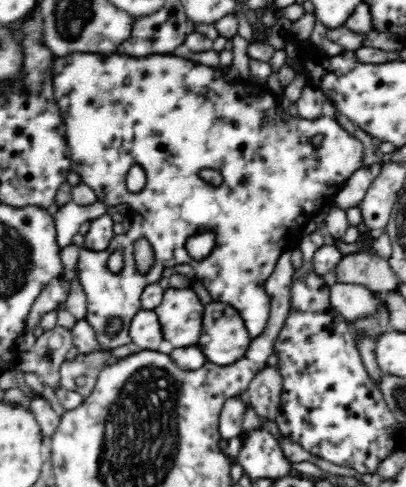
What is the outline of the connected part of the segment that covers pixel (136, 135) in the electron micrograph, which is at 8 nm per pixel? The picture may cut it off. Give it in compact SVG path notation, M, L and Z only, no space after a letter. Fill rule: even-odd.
M75 53L66 55L65 57L56 57L52 63L52 83L54 83L54 97L56 97L56 103L60 107L60 115L64 119L63 126L66 128L66 139L71 152L72 171L76 172L82 183L85 183L88 187L92 188L96 192L97 199L100 202L104 202L104 206L107 208L116 208L121 203L130 205L129 212L126 214L129 221L131 221L130 229L123 234L115 234L110 242L110 245L104 251L92 251L86 248L82 248L79 251L79 260L77 262L77 272L80 278L80 283L83 285L83 289L86 297L86 318L89 324L92 325L94 331L96 331L96 337L99 345L107 347L108 349L114 349L120 347L120 345L126 345L132 342L130 334L128 333L132 317L136 315L138 309L142 309L141 294L143 288L148 283L156 283L160 278L160 274L166 267L172 268L178 263L188 263L191 265L198 275L198 279L202 281L202 285L208 289L208 293L212 295L212 299L216 301L222 301L230 304L236 308L242 319L244 319L245 326L248 328L249 334L252 337L262 335L266 329L266 324L269 320L271 311L271 298L265 289L265 281L272 275L276 261L278 257L282 255L282 252L290 252L295 245L295 236L299 231L304 230L309 226L310 219L318 212L327 210L332 204L336 193L338 193L345 181L360 167L364 165L364 159L366 159L366 148L361 139L358 139L342 127L340 122L327 113L324 113L318 119L307 120L302 119L298 114L291 115L290 119L284 119L284 115L287 111L286 105L280 107L276 105L276 111L274 111L274 103L270 101L270 93L268 93L268 85L263 87L256 87L256 93L250 97L250 93L246 93L246 89L240 92L236 83L228 83L226 79L221 77L219 69L214 67L208 67L192 61L188 58L177 57L174 54L158 54L150 55L147 57L133 57L126 56L125 54L111 54L110 56L103 56L98 54L86 54ZM274 113L274 119L266 119L264 115L272 115ZM134 165L144 168L146 172L146 185L144 189L138 193L132 193L127 188L126 177L130 168ZM203 169L215 169L222 173L224 177L224 183L220 187L212 186L202 178L200 178L200 172ZM194 233L213 233L216 236L216 243L214 249L210 251L208 257L204 259L194 259L186 249L185 243L190 235ZM139 239L148 240L150 246L152 246L152 252L154 252L154 265L146 271L146 273L140 273L138 266L134 259L134 243ZM116 249L120 249L123 255L123 266L118 272L112 272L108 268L108 259L110 255L114 253ZM112 319L120 320L120 329L116 335L108 335L106 333L107 323L110 323Z

